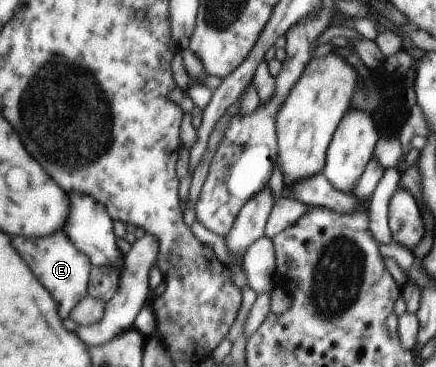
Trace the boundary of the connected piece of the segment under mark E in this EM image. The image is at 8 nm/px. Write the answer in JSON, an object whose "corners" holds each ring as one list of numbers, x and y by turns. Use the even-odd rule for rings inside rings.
{"corners":[[64,230,54,233,52,239,38,239,38,241,26,239,22,243,18,237,16,245,22,251,22,255,32,263,38,279,52,291,52,295,56,295,56,299,60,299,60,311,64,311,64,317,68,319,72,309,89,295,91,271,94,266,91,259,72,243],[46,241,50,241,50,245,46,245]]}

